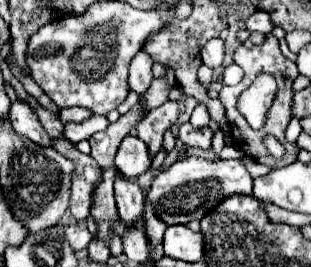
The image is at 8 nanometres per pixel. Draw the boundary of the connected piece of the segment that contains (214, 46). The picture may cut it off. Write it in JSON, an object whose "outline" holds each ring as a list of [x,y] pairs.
{"outline":[[[215,38],[215,40],[209,40],[205,46],[203,46],[203,52],[201,52],[201,60],[205,66],[209,68],[219,68],[221,62],[223,62],[223,40],[221,38]]]}

